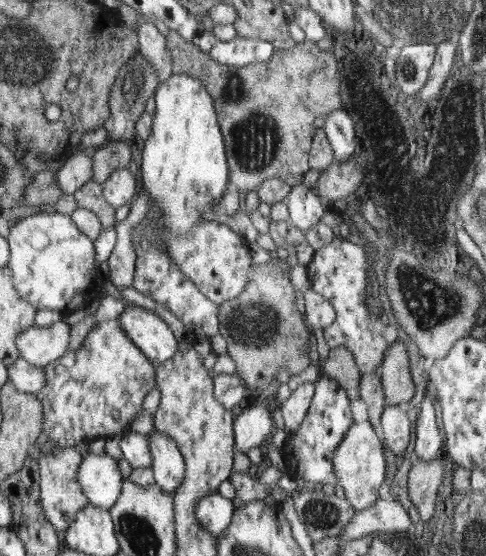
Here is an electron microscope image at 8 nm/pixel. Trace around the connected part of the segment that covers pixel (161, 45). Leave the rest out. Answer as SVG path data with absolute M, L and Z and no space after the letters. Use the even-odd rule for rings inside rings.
M141 20L138 31L138 51L153 66L157 80L165 82L175 72L171 55L167 51L167 38L151 21Z

